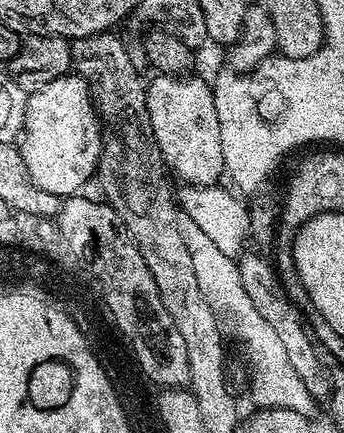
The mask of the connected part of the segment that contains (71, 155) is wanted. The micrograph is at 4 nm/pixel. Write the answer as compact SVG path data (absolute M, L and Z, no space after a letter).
M66 74L28 95L17 148L28 177L44 193L69 197L95 178L102 152L102 124L94 110L90 86L81 75Z

